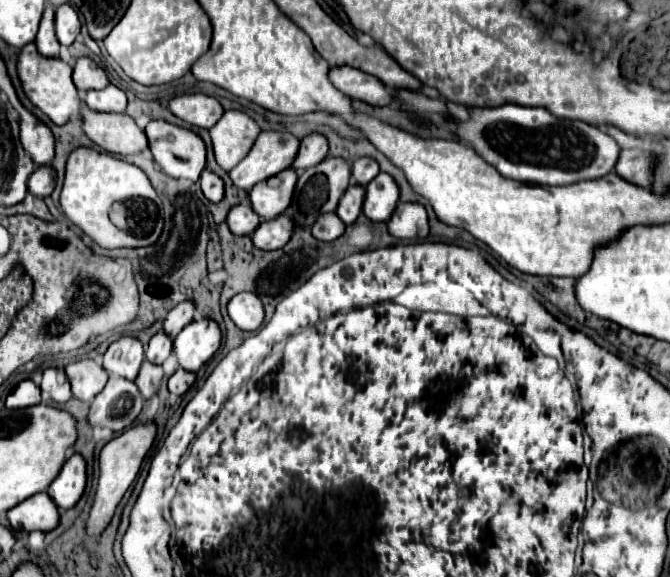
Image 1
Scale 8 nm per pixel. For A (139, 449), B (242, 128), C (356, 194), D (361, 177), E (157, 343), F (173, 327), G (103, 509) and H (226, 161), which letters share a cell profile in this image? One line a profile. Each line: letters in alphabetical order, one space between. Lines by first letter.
A G
B H
C
D
E
F

